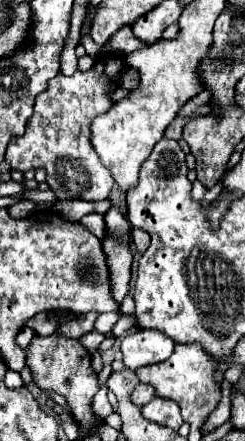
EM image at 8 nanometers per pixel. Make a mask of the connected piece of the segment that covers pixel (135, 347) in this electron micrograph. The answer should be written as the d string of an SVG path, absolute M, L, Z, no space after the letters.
M134 330L126 334L126 338L120 344L120 350L124 354L126 368L136 370L140 366L168 360L170 354L174 352L174 340L170 340L168 336L162 336L162 332Z

